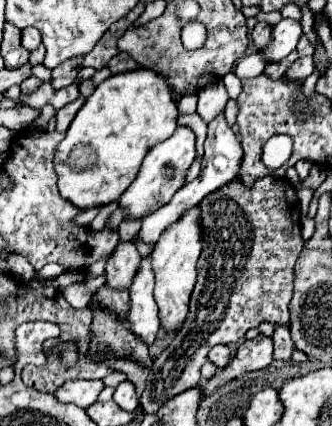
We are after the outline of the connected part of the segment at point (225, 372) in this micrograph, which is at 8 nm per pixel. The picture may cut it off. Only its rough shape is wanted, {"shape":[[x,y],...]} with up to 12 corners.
{"shape":[[257,335],[239,345],[231,363],[209,381],[203,395],[225,381],[273,361],[273,341]]}

